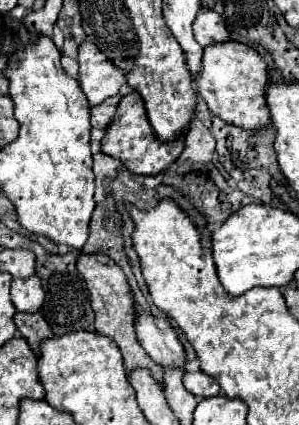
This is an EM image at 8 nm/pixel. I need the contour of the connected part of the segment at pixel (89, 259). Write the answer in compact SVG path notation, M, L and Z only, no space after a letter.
M82 253L76 261L76 269L78 273L84 277L86 287L90 291L92 297L92 309L96 313L96 331L104 337L110 337L122 351L124 355L124 363L126 363L126 373L130 373L136 367L146 367L152 371L152 375L156 377L156 381L160 383L160 371L162 367L156 365L146 351L142 349L142 345L136 339L136 331L134 331L134 297L130 295L130 287L126 281L126 275L122 273L122 269L108 257L102 253Z

